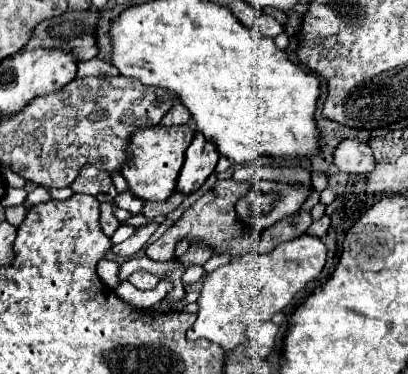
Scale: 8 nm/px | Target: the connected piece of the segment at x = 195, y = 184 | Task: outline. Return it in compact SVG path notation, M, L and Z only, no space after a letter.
M196 135L186 151L186 161L180 171L176 191L182 195L198 191L204 185L204 181L214 173L216 163L218 163L216 147L202 135Z

